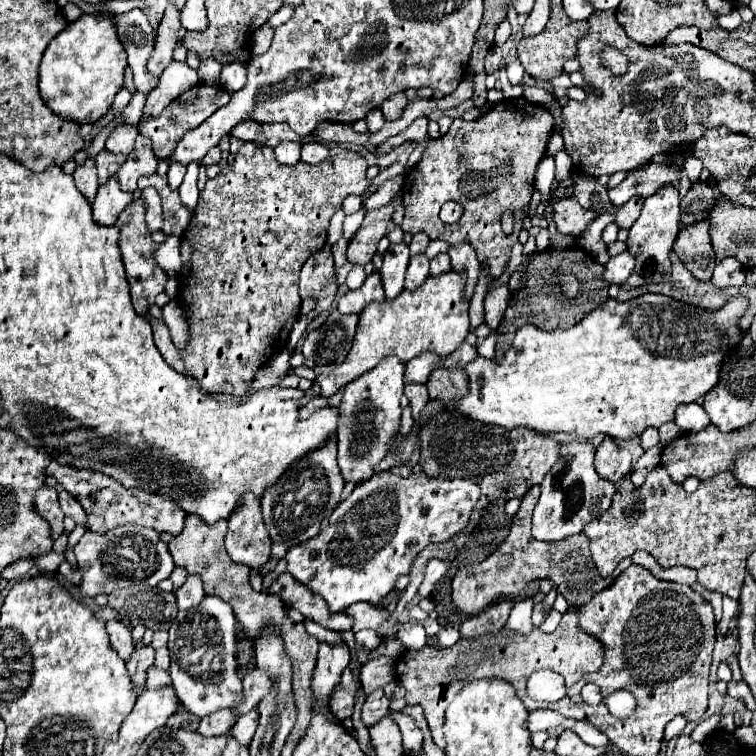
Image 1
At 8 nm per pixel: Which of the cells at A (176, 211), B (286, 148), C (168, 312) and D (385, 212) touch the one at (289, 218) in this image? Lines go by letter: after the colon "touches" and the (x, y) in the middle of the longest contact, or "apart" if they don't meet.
A: touches (187, 223)
B: touches (282, 162)
C: touches (185, 322)
D: apart

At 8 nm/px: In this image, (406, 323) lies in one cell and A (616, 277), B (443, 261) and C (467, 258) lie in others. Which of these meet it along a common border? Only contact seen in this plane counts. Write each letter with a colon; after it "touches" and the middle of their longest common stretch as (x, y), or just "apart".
A: apart
B: touches (441, 273)
C: touches (465, 281)

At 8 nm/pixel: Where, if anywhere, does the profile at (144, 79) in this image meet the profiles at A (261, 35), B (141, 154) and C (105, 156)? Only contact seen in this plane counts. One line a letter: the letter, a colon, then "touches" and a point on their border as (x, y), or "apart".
A: apart
B: apart
C: apart

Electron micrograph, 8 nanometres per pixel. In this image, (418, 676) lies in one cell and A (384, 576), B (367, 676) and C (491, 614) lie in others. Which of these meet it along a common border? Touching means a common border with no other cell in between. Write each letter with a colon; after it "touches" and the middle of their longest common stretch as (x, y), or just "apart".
A: apart
B: touches (394, 669)
C: touches (483, 633)

